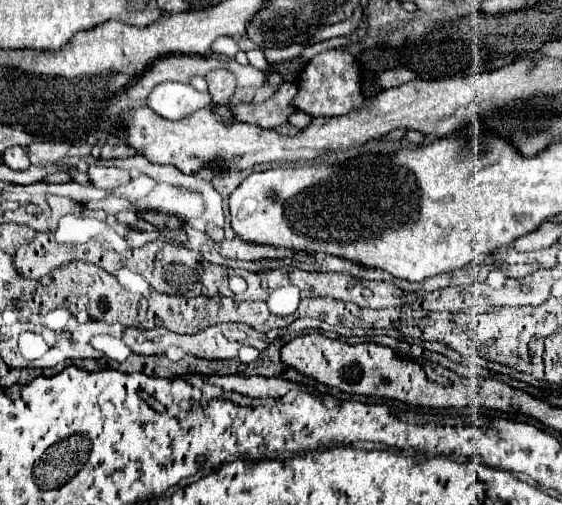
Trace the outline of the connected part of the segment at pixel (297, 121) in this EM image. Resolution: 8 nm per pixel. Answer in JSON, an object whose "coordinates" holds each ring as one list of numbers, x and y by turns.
{"coordinates":[[294,111,294,113,288,117,288,125,296,127,296,129,304,129,310,121,312,121,312,117,306,115,306,113,302,113,302,111]]}

